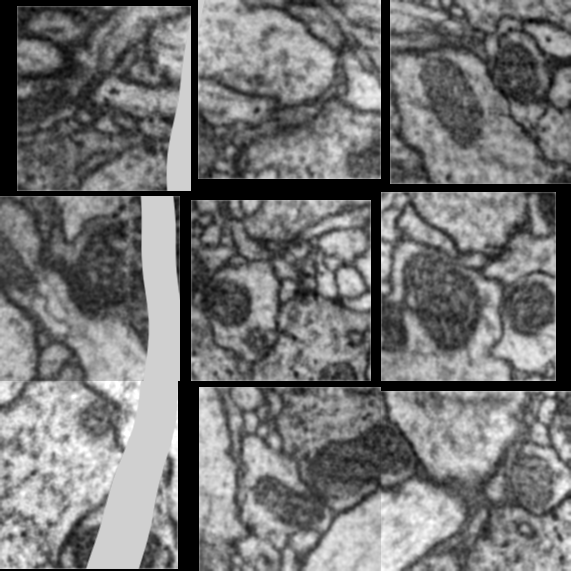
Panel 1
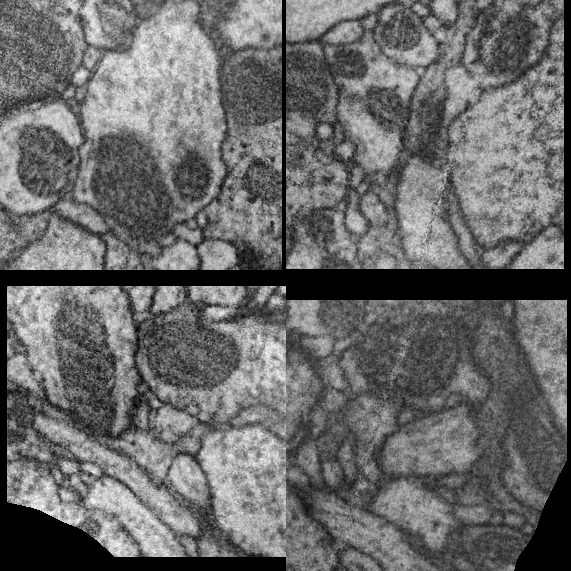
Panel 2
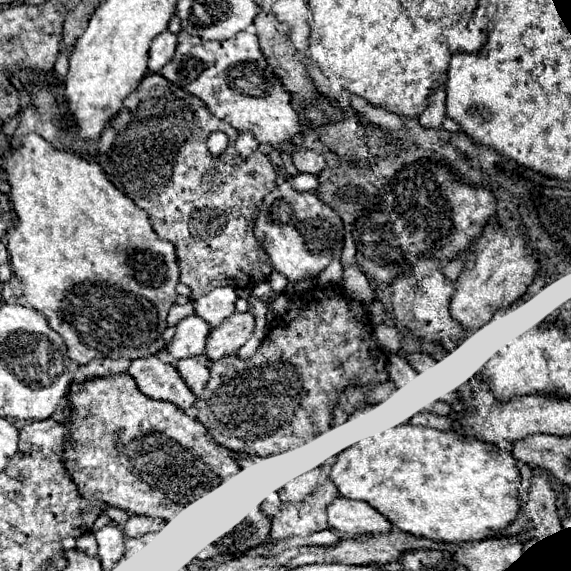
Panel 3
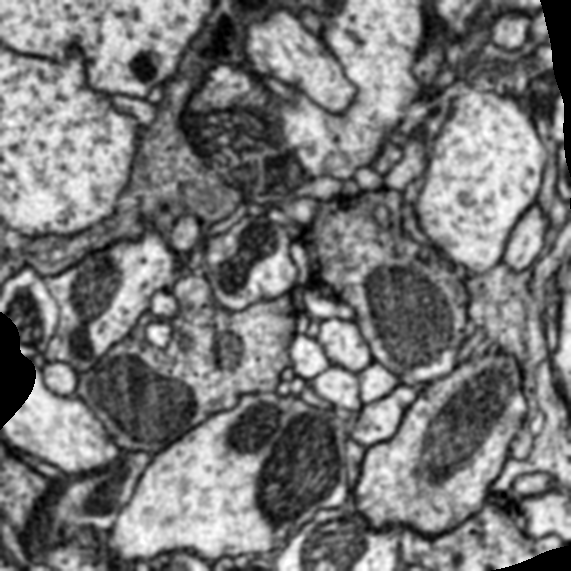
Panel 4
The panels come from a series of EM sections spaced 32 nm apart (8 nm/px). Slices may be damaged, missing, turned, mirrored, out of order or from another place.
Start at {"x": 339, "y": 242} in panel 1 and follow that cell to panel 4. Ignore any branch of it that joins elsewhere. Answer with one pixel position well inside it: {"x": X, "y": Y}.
{"x": 341, "y": 340}

